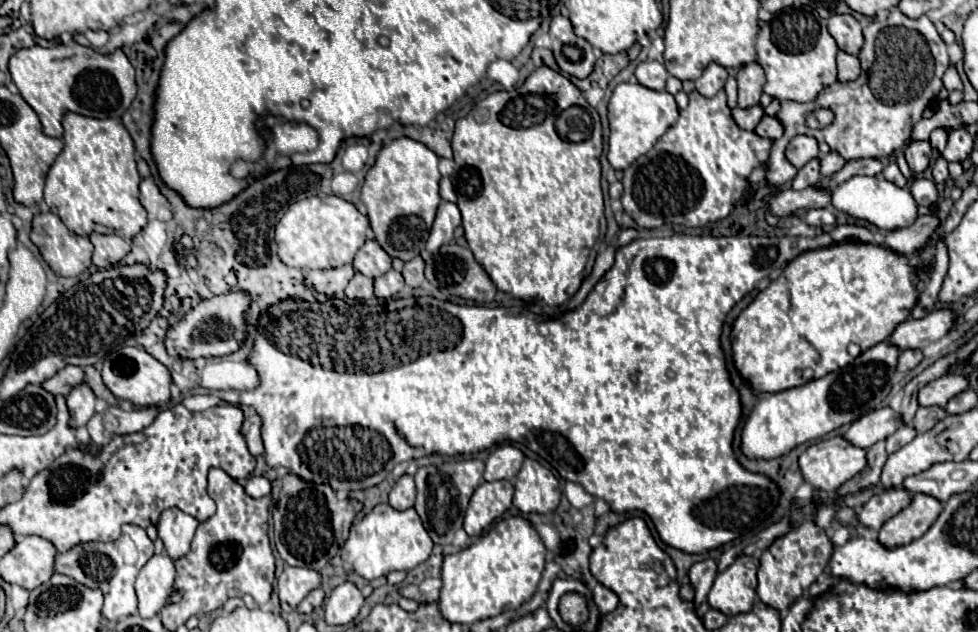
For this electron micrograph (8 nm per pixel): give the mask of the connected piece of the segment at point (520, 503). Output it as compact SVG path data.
M524 460L514 488L514 506L524 514L550 514L560 504L562 492L556 476L536 460Z

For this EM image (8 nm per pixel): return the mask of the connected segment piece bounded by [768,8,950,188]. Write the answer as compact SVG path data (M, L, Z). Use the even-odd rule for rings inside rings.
M892 8L886 18L874 18L864 28L864 36L866 50L870 50L870 54L860 50L862 68L866 68L866 82L860 82L860 74L854 82L830 84L820 92L820 100L782 102L778 118L784 122L784 136L774 142L772 154L768 158L768 182L776 188L788 184L798 172L784 154L788 142L796 134L808 134L820 142L826 142L832 152L838 152L844 160L886 158L910 142L912 124L922 118L922 112L942 90L942 76L950 64L950 58L944 40L926 16L910 20L898 8ZM870 34L874 34L874 40ZM860 84L868 90L860 90ZM816 108L830 108L836 114L834 122L824 130L812 130L804 124L806 114Z

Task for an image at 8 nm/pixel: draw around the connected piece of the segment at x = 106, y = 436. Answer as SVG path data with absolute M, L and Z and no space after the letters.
M108 406L102 414L94 414L88 422L88 432L94 444L106 446L116 434L132 434L146 428L156 414L164 410L162 406L132 408L122 410L118 406Z

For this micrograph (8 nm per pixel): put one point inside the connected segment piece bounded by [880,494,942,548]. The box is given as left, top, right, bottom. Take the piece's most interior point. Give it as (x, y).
(913, 521)

